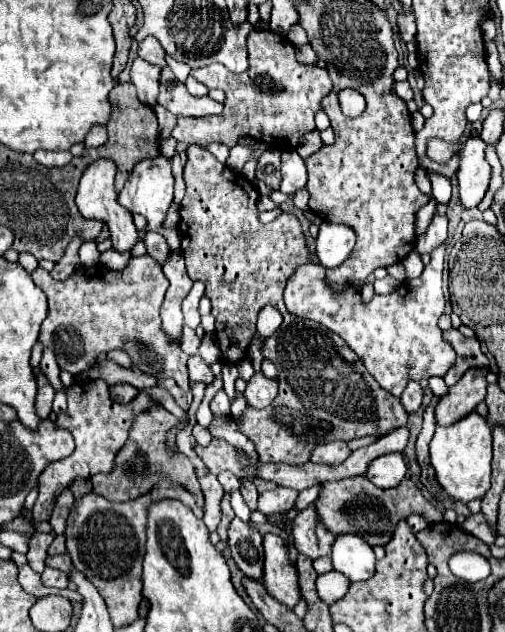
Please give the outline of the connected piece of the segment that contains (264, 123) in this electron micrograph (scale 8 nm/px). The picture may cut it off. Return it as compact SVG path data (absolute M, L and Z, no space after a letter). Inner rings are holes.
M253 30L247 36L249 68L243 74L229 72L223 64L211 64L207 68L191 70L191 76L209 88L225 92L225 108L219 116L205 118L177 118L173 138L187 144L209 146L221 142L233 148L239 138L255 138L277 150L295 150L299 138L315 130L313 116L321 110L323 96L333 88L333 82L325 68L307 66L297 62L293 44L271 30Z

